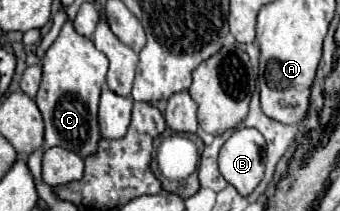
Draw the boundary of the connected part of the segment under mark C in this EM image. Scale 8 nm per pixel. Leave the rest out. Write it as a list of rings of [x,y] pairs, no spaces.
[[[67,21],[43,57],[43,81],[35,97],[45,121],[45,145],[27,157],[27,167],[35,179],[35,185],[39,185],[39,165],[45,149],[61,145],[81,157],[93,155],[97,151],[97,143],[101,139],[97,125],[97,103],[105,75],[105,55],[95,49],[91,39],[73,31],[73,23]]]

